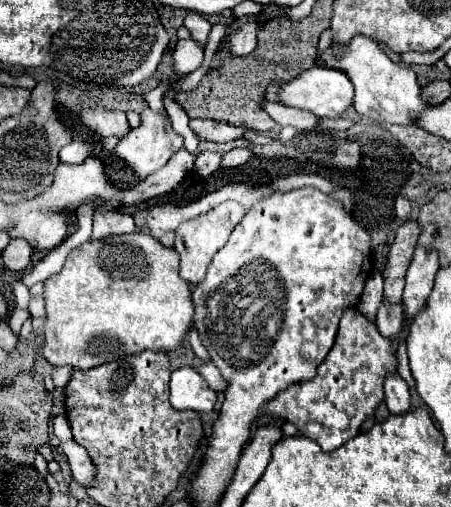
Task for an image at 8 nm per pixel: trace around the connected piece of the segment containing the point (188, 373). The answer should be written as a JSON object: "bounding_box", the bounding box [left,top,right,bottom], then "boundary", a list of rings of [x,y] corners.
{"bounding_box":[170,366,216,412],"boundary":[[[184,366],[172,372],[170,402],[176,410],[212,412],[216,404],[216,392],[202,380],[202,376],[194,368]]]}

